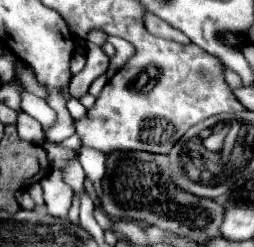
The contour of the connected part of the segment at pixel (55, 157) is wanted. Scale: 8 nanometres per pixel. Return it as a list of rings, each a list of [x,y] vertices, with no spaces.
[[[54,142],[44,144],[44,148],[46,148],[46,152],[48,152],[50,164],[56,164],[56,168],[62,168],[62,166],[66,164],[66,160],[74,158],[74,150],[64,150],[64,148],[60,148],[60,146],[54,144]]]

